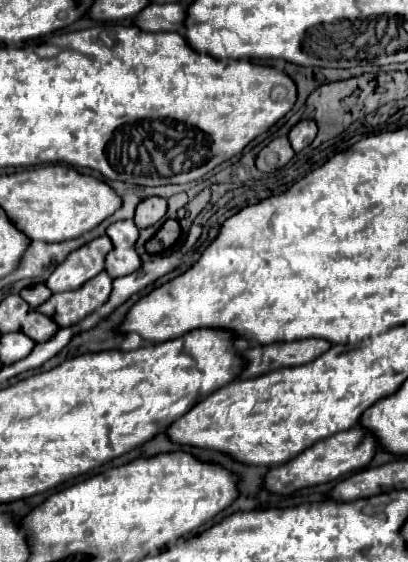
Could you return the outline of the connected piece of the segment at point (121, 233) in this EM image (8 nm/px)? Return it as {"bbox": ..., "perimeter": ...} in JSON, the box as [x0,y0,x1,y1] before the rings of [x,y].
{"bbox":[107,219,139,247],"perimeter":[[[131,219],[127,221],[115,221],[107,227],[107,235],[113,243],[113,247],[121,247],[121,245],[135,245],[137,237],[139,237],[139,229],[133,225]]]}

